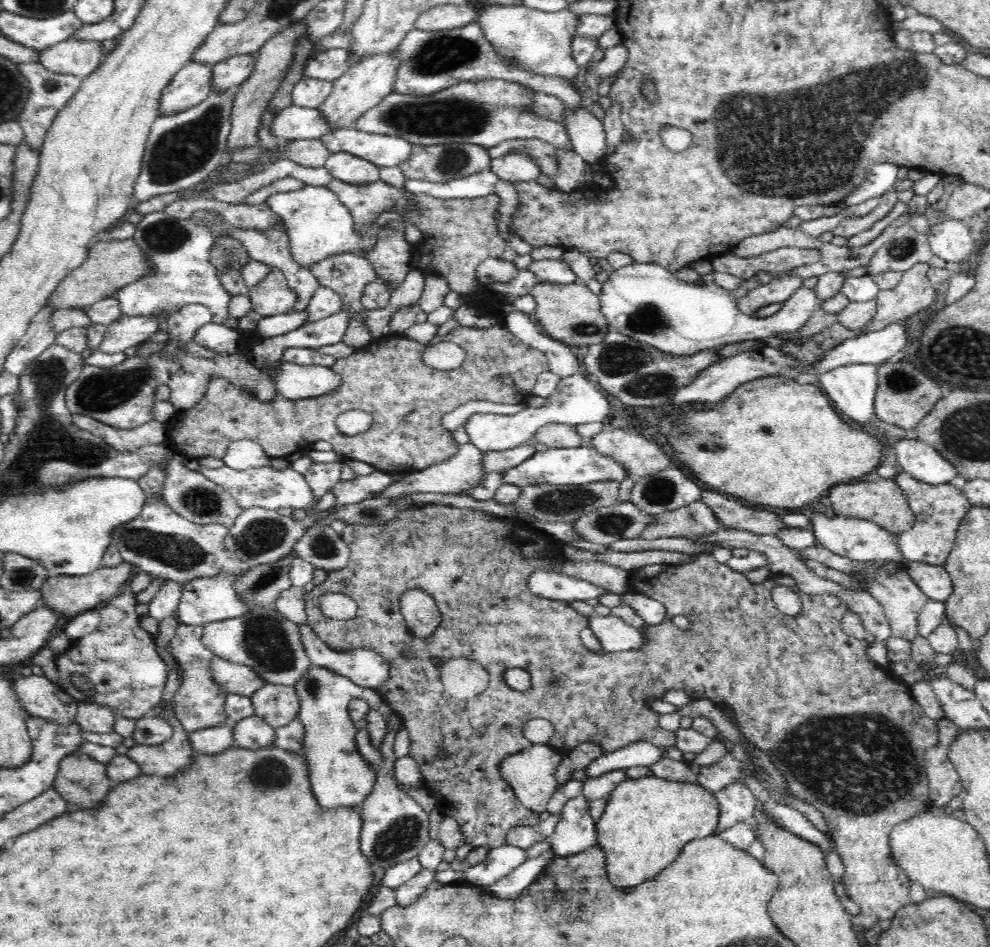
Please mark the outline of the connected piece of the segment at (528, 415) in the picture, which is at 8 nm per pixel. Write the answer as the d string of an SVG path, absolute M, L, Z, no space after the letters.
M576 373L564 377L556 387L556 390L545 400L540 407L526 407L521 412L512 416L476 413L467 418L462 427L468 433L469 442L484 454L494 451L505 451L516 448L528 440L535 438L538 428L546 424L588 424L589 422L601 422L610 414L610 402L604 393L600 392L598 385L592 378L584 373Z

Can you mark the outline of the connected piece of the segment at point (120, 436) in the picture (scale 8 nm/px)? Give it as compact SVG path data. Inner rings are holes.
M72 414L70 418L78 428L104 440L106 444L120 453L124 451L131 453L146 445L159 445L167 439L166 423L154 421L154 419L146 421L146 424L124 430L110 427L91 416Z

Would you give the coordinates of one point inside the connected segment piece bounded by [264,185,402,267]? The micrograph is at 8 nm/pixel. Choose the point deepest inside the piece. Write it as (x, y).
(318, 224)

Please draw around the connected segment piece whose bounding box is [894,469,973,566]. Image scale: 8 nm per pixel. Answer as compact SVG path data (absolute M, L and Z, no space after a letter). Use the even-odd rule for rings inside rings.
M902 469L895 475L895 482L905 495L908 504L915 514L915 524L912 529L902 532L895 539L896 547L903 560L944 566L952 548L964 514L972 508L972 503L966 499L961 482L930 485L910 475Z

